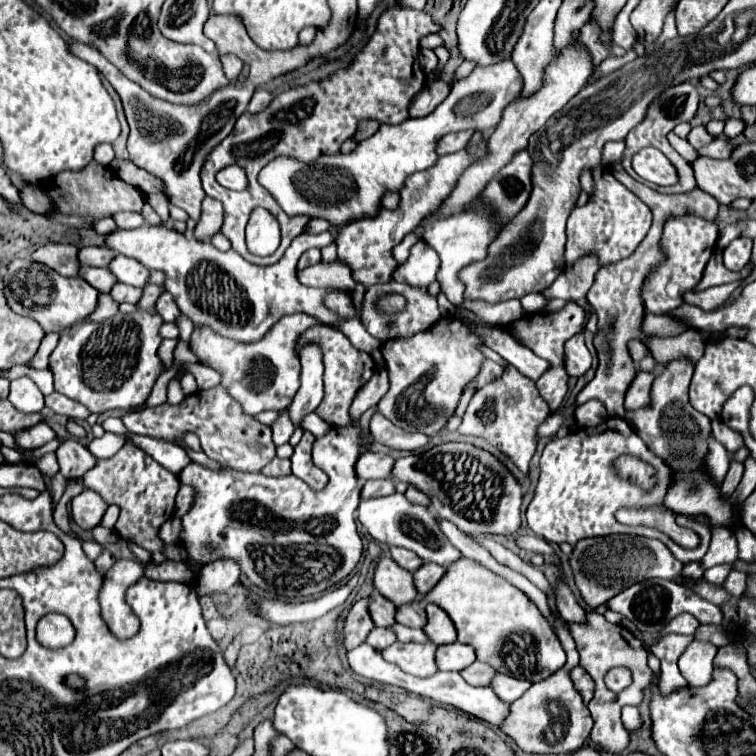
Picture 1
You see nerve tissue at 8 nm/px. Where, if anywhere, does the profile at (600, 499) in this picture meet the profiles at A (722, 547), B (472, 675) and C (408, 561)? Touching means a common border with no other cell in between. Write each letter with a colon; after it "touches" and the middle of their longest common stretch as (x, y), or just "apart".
A: touches (708, 546)
B: apart
C: apart

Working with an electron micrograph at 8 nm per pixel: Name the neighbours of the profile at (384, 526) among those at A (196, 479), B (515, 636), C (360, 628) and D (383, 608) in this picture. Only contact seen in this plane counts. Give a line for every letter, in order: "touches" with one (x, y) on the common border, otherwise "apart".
A: touches (355, 513)
B: touches (454, 562)
C: apart
D: apart

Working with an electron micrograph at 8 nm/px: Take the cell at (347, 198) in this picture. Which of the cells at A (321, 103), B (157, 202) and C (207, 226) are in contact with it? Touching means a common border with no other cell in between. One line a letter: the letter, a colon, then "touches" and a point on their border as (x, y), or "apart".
A: touches (271, 194)
B: apart
C: apart

